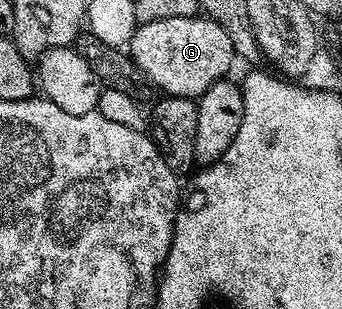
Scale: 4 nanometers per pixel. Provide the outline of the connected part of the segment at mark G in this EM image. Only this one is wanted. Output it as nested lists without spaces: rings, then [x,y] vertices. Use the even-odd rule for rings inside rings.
[[[207,16],[140,22],[130,43],[130,57],[143,77],[145,74],[158,89],[164,90],[160,92],[193,100],[199,99],[210,84],[221,81],[234,61],[230,36]]]

